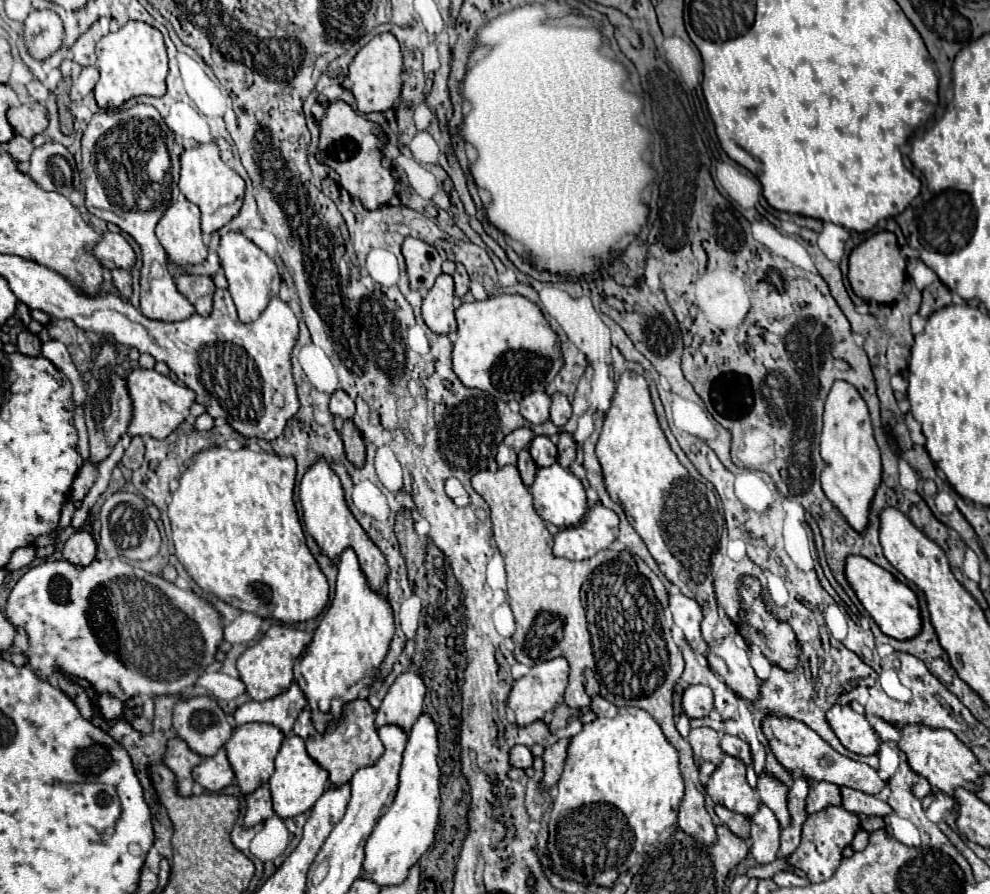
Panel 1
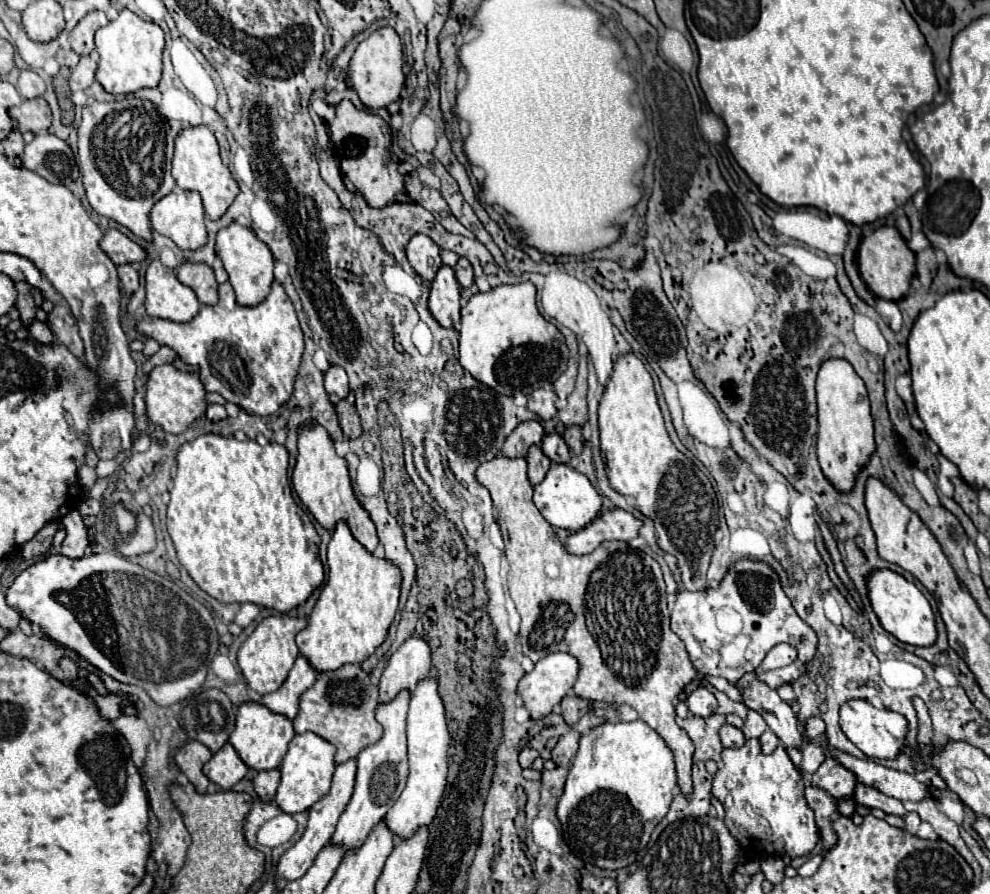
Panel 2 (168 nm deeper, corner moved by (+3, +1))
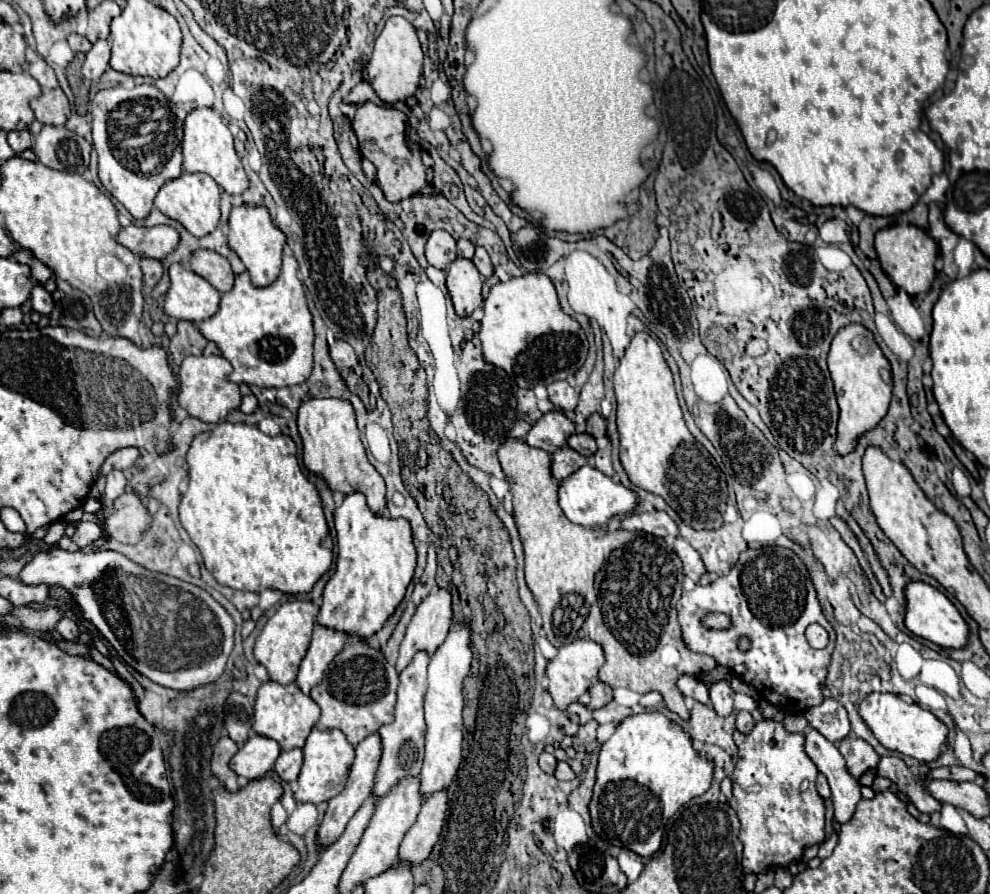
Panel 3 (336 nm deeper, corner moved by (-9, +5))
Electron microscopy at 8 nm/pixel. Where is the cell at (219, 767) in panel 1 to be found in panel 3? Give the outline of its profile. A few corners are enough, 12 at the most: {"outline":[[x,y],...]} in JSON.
{"outline":[[251,735],[231,759],[231,769],[249,781],[273,769],[281,747]]}

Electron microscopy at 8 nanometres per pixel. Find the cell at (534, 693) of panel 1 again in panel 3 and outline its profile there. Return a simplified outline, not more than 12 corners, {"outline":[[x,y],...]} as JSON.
{"outline":[[575,639],[549,661],[559,709],[577,701],[605,663],[603,647]]}

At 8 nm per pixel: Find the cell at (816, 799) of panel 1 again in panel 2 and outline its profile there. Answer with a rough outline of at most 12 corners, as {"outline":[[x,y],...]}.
{"outline":[[825,759],[811,785],[835,801],[853,795],[855,775]]}

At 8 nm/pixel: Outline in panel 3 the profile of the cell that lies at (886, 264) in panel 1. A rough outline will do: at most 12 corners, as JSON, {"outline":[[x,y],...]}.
{"outline":[[915,225],[875,233],[881,267],[909,295],[927,291],[939,249]]}

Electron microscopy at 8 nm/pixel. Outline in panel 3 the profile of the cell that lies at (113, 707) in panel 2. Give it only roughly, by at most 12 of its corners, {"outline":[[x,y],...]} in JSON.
{"outline":[[61,639],[61,650],[69,655],[92,659],[88,647],[80,642]]}

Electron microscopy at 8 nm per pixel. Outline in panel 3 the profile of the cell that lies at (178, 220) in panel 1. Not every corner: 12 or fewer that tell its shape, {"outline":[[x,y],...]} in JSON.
{"outline":[[207,173],[167,181],[155,207],[203,237],[219,223],[221,187]]}

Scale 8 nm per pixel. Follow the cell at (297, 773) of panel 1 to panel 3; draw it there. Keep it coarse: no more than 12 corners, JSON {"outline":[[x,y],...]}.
{"outline":[[343,731],[307,737],[295,799],[323,803],[347,783],[355,747]]}

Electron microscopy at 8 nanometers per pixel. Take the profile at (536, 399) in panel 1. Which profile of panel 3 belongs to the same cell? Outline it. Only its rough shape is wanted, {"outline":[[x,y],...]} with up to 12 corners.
{"outline":[[567,381],[547,385],[551,403],[571,411],[579,393]]}

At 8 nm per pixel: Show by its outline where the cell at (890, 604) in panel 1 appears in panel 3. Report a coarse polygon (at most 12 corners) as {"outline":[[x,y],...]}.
{"outline":[[935,587],[905,589],[905,625],[945,649],[963,649],[969,625]]}

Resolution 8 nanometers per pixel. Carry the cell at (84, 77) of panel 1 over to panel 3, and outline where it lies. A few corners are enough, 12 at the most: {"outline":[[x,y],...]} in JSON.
{"outline":[[93,43],[83,63],[83,77],[97,81],[109,67],[111,45]]}

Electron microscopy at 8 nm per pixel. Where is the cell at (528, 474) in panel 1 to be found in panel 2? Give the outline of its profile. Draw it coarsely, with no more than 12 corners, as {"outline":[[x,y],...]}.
{"outline":[[539,445],[529,447],[527,475],[539,485],[551,467]]}

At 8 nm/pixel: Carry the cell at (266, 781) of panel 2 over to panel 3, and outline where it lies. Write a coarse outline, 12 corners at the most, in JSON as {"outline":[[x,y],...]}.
{"outline":[[303,749],[283,751],[275,771],[295,781],[303,765]]}

